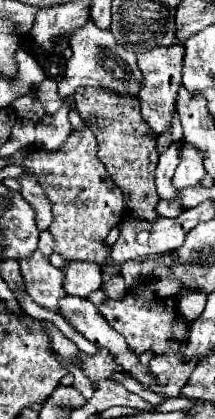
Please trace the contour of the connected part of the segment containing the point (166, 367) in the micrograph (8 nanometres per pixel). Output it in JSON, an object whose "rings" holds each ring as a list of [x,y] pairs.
{"rings":[[[181,351],[171,353],[169,357],[153,357],[149,371],[159,381],[155,391],[165,397],[179,397],[193,367],[195,365],[189,365],[189,361],[181,361]]]}

